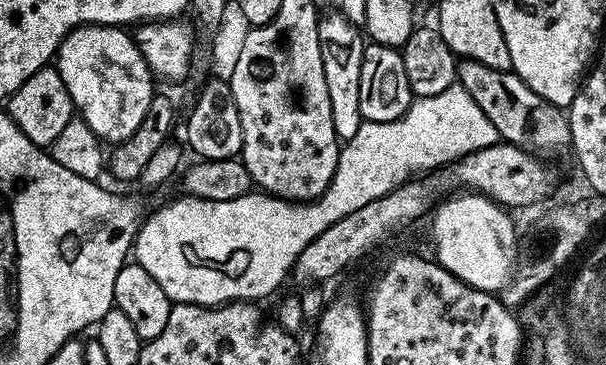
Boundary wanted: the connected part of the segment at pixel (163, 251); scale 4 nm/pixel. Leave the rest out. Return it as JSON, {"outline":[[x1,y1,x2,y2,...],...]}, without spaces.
{"outline":[[457,83,453,87,449,87,449,91,441,91,441,95,414,98,409,108,407,108,407,113,401,115,401,119,395,119,389,123,364,121,362,127,357,131,357,135,353,135,353,139,349,139,340,148,337,171,331,180,331,187,326,189,314,203,292,203,284,201,281,197,272,197,271,194,262,191,252,191,241,195,237,199,225,199,224,201,210,201,209,199,197,199,190,195,179,195,176,201,171,201,168,205,161,206,152,217,150,214,140,224,139,234,135,236,133,257,137,264,145,267,145,271,149,271,149,275,153,275,153,279,157,279,157,283,161,283,161,291,165,291,165,295,169,295,169,299,173,303,181,305,209,305,212,307,226,305,233,301,250,301,255,303,260,300,258,297,269,296,286,277,288,280,289,274,295,268,296,259,301,255,301,251,305,251,305,247,309,243,313,243,313,239,317,239,317,235,321,235,321,231,333,227,333,223,337,223,337,219,341,219,345,215,357,211,357,207,365,207,365,203,373,203,373,199,381,199,385,195,389,195,389,191,393,191,399,185,404,185,416,175,430,173,443,165,450,165,452,161,458,161,460,157,469,155,473,151,481,151,485,147,493,147,500,144,500,141,501,138,497,127,493,127,493,123,489,123,485,111,481,111,481,107,477,107,477,103,473,103,473,95,469,95,469,91,465,91,463,86]]}

